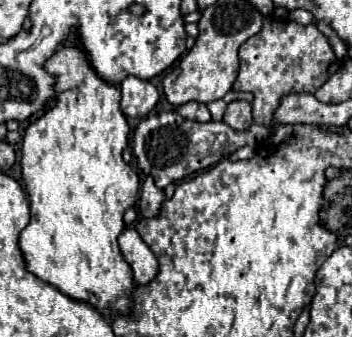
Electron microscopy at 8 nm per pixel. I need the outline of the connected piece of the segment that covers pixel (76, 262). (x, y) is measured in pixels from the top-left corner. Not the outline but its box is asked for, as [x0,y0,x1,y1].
[19,38,139,318]

